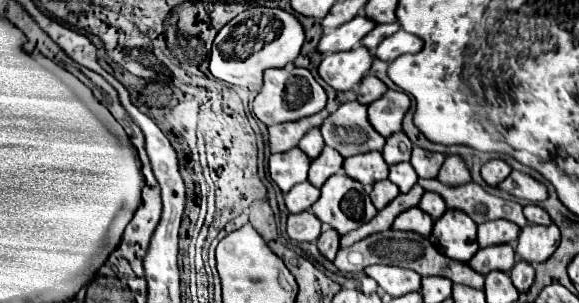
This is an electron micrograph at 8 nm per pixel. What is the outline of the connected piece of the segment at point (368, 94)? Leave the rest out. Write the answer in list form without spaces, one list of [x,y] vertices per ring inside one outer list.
[[[367,74],[367,76],[361,80],[359,88],[357,88],[357,98],[359,98],[361,102],[365,102],[365,104],[371,104],[371,102],[377,100],[379,96],[383,96],[385,90],[387,90],[387,86],[385,86],[383,80],[379,80],[379,78],[373,76],[373,74]]]

